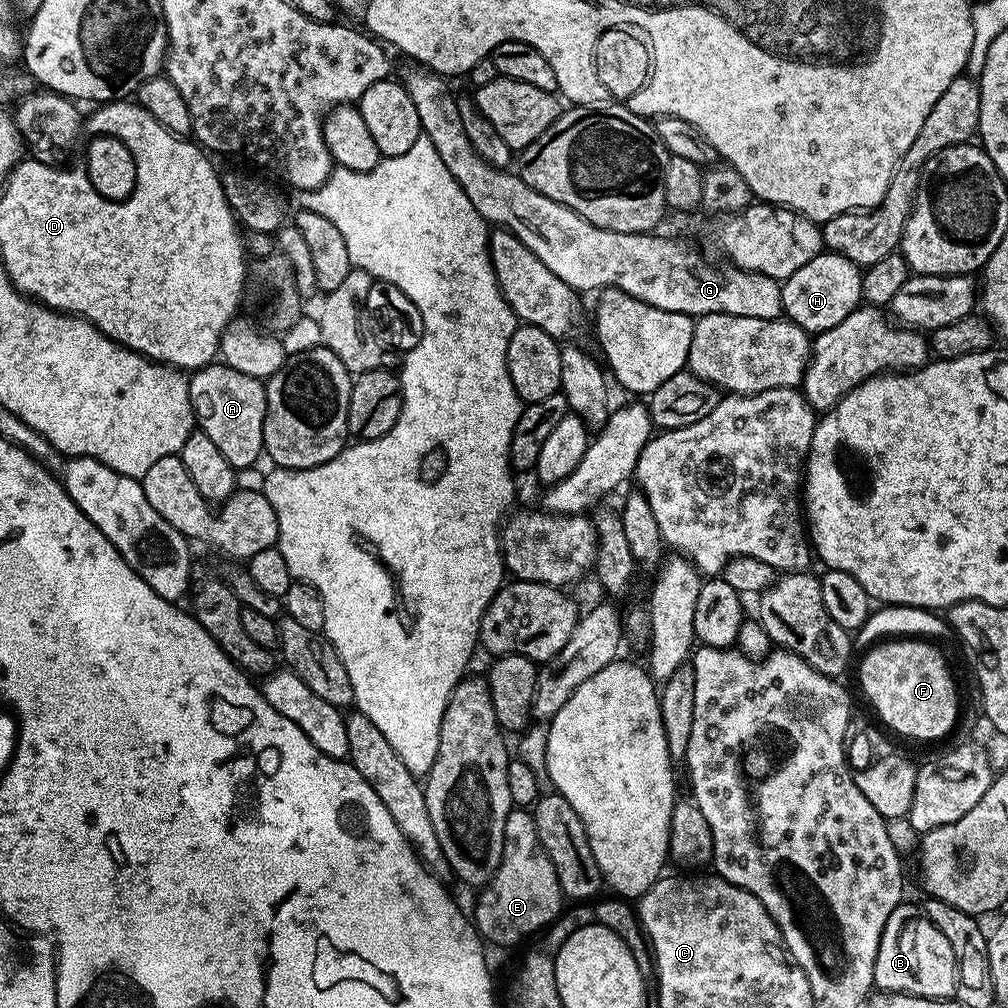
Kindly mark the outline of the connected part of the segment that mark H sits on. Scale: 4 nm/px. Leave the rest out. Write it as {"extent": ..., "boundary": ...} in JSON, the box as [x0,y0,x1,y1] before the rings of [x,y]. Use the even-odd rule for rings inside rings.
{"extent":[780,250,864,334],"boundary":[[[827,250],[810,258],[802,270],[794,270],[788,280],[780,286],[783,315],[809,334],[819,334],[838,326],[853,312],[861,307],[864,295],[864,277],[861,265],[850,262],[850,258],[839,256]]]}

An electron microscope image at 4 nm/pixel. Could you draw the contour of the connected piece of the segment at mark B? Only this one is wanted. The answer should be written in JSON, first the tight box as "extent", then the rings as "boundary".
{"extent":[873,902,958,1000],"boundary":[[[902,902],[894,910],[894,914],[890,914],[890,918],[886,918],[886,926],[882,930],[882,942],[878,946],[878,958],[874,962],[874,978],[873,985],[881,992],[904,992],[908,996],[925,996],[931,1000],[946,1000],[955,997],[956,986],[958,983],[958,969],[956,967],[956,955],[954,954],[954,946],[950,946],[950,942],[946,939],[946,934],[942,934],[942,930],[938,926],[934,926],[934,922],[930,922],[927,916],[918,914],[918,908],[909,902]]]}

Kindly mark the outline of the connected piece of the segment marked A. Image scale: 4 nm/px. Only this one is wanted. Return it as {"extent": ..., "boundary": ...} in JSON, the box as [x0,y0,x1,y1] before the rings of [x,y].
{"extent":[188,362,266,470],"boundary":[[[213,362],[191,373],[188,389],[195,427],[213,440],[214,446],[218,446],[218,451],[222,453],[222,458],[226,458],[226,462],[230,462],[232,468],[243,470],[250,467],[256,459],[261,459],[264,450],[264,419],[266,418],[265,381],[250,378],[250,374],[242,374],[239,370],[230,370],[230,366],[222,362]]]}

